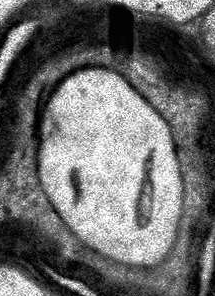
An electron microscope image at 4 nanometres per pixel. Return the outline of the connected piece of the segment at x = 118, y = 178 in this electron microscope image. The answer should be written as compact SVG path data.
M93 70L87 76L74 76L62 84L59 96L51 104L53 118L45 122L45 142L43 144L43 184L47 192L51 192L51 201L59 204L59 212L67 216L70 228L75 228L78 236L83 236L87 244L95 244L99 252L107 252L107 256L115 256L115 260L127 260L127 264L155 264L155 260L163 257L163 252L171 248L171 236L175 236L175 220L179 220L179 175L174 165L174 153L171 152L171 136L167 136L167 128L163 128L163 120L155 116L155 111L147 108L144 100L139 100L131 87L123 84L121 78L103 76L103 72Z

